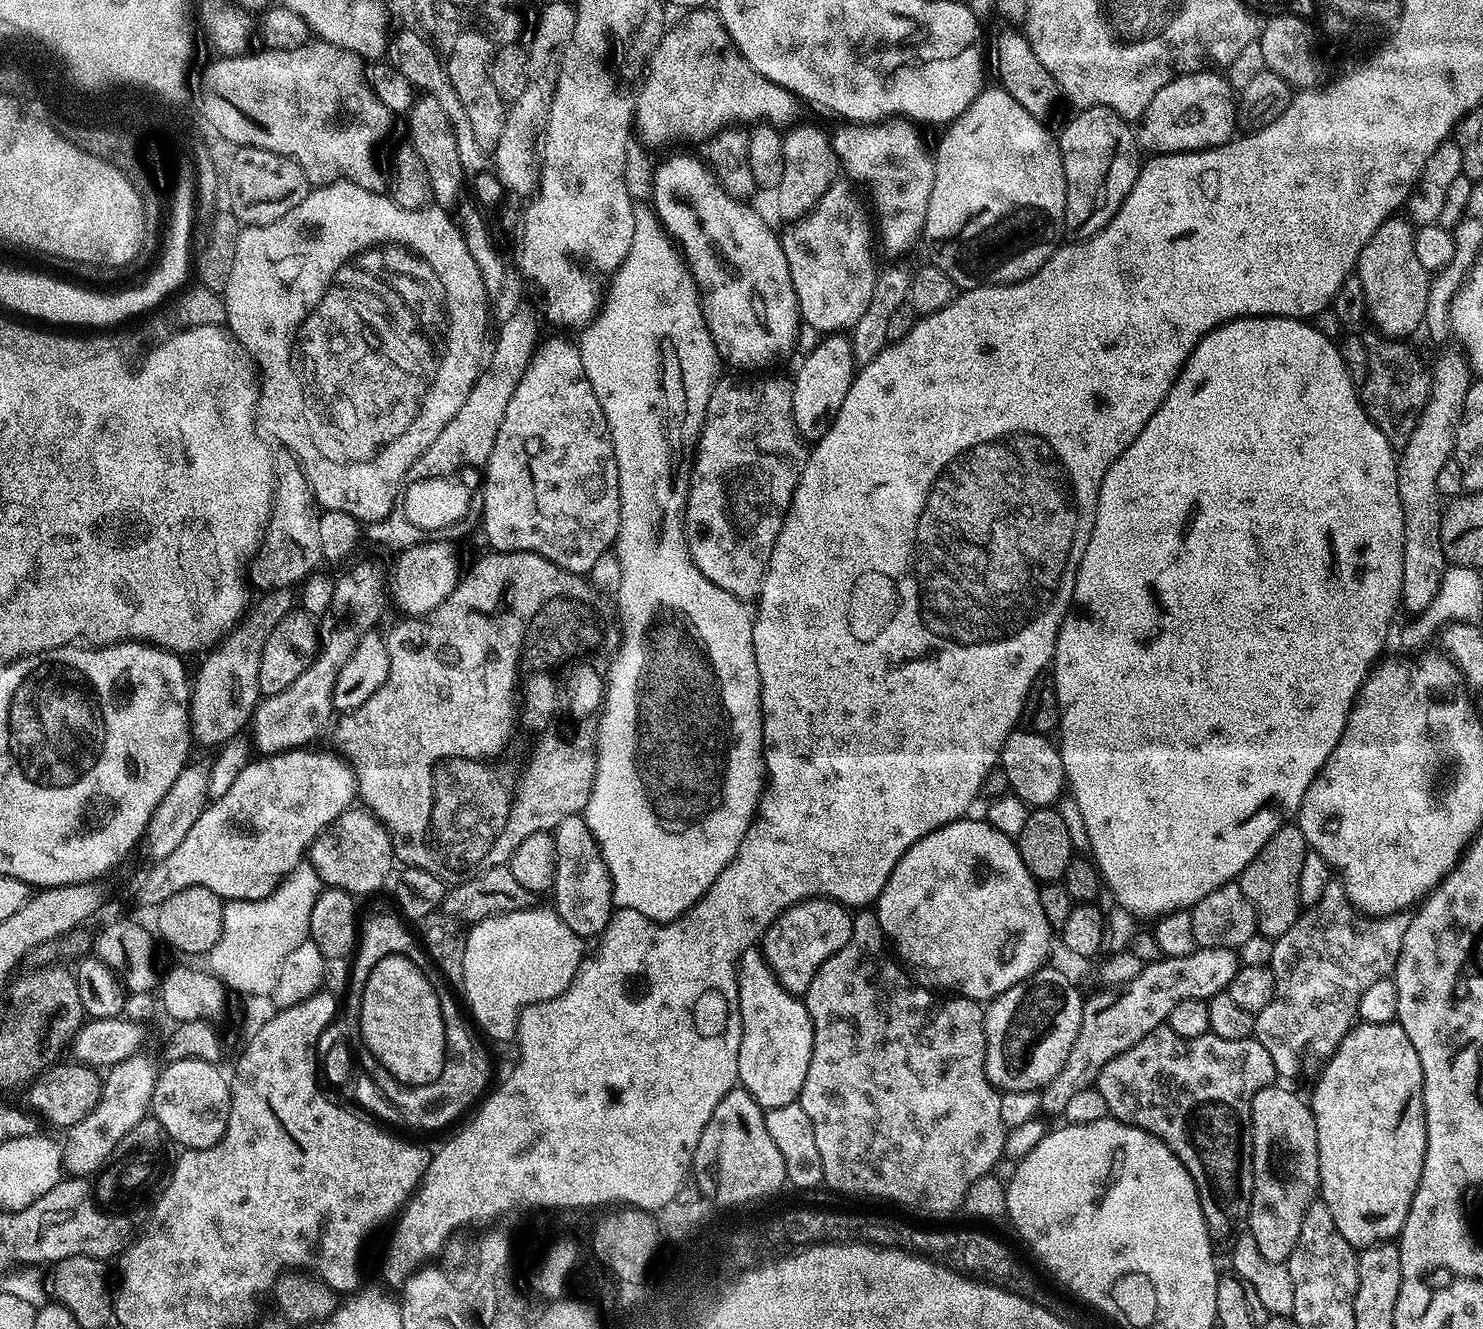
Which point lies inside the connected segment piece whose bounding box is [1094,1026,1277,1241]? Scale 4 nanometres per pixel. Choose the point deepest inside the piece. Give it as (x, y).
(1196, 1095)

